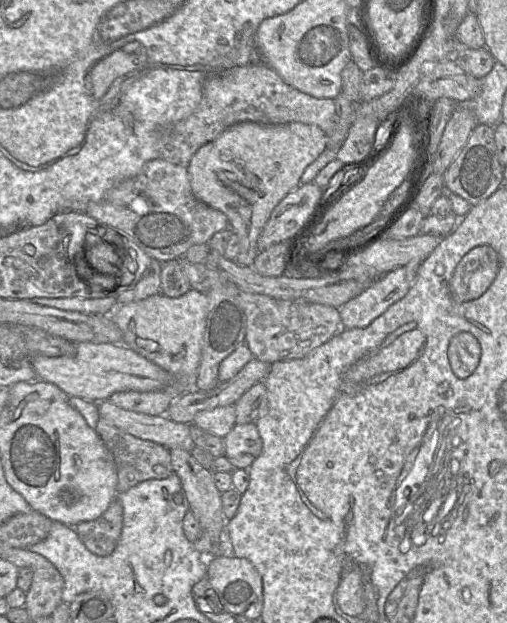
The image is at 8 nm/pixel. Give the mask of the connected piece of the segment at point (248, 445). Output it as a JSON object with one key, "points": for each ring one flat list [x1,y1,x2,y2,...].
{"points":[[255,423,236,424,224,437,225,457,237,468,248,469,262,452]]}

